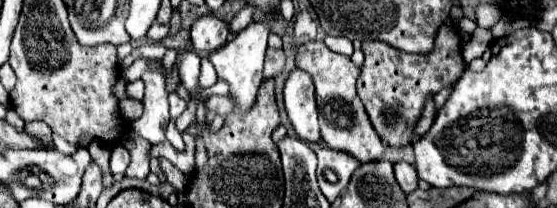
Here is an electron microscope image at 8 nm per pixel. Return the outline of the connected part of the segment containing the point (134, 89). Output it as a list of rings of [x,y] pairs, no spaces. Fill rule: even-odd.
[[[142,80],[128,82],[128,86],[126,86],[126,96],[128,96],[128,98],[134,98],[134,100],[142,100],[142,96],[144,96],[144,82],[142,82]]]

